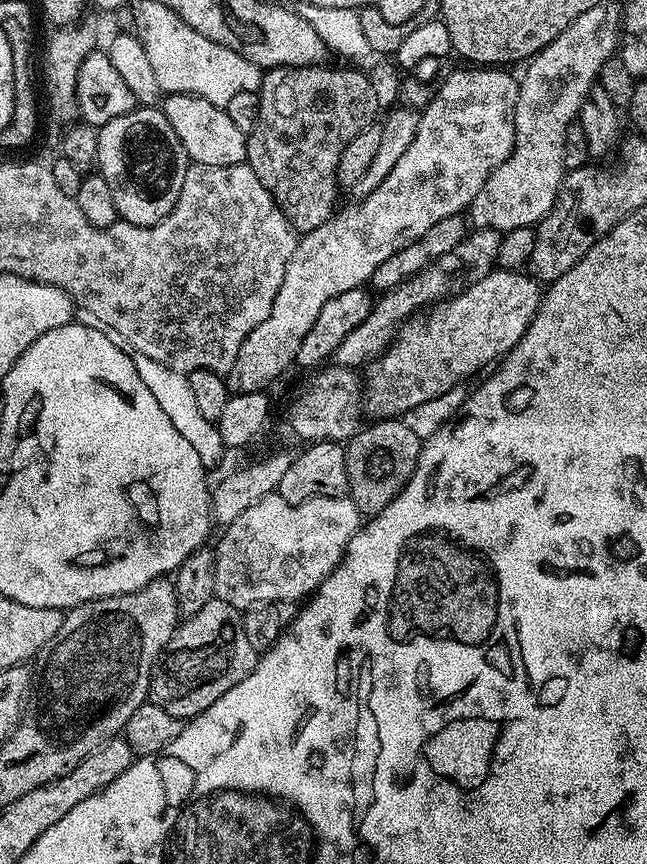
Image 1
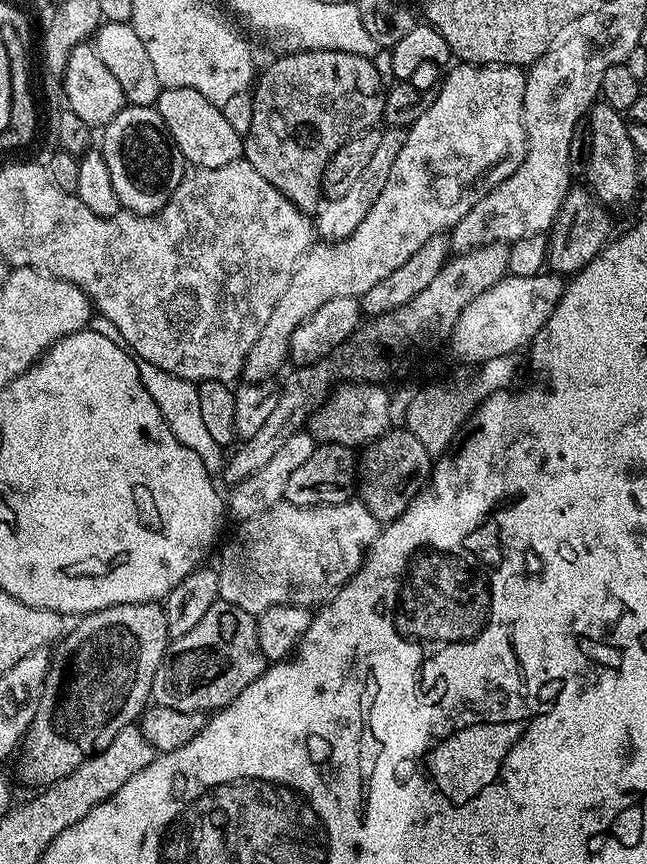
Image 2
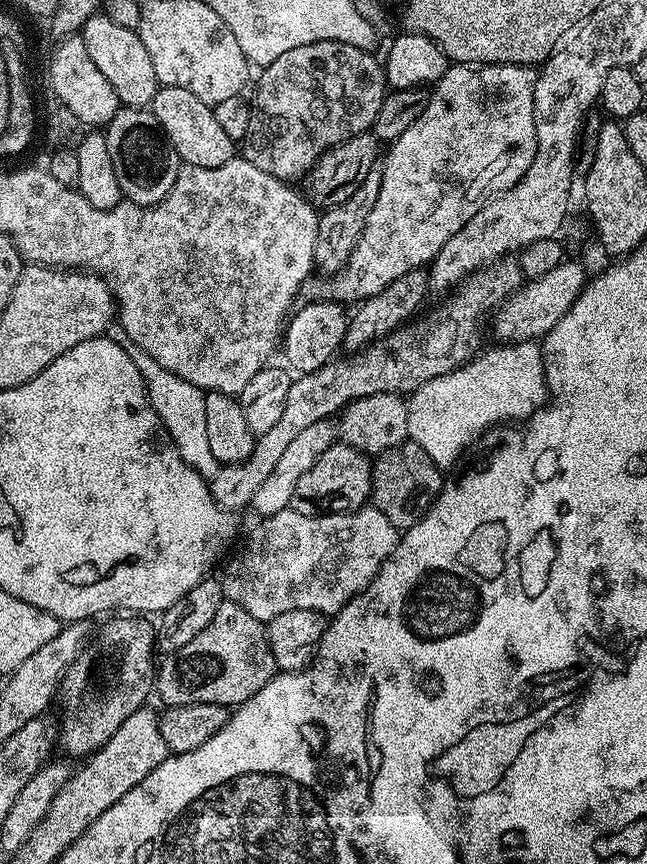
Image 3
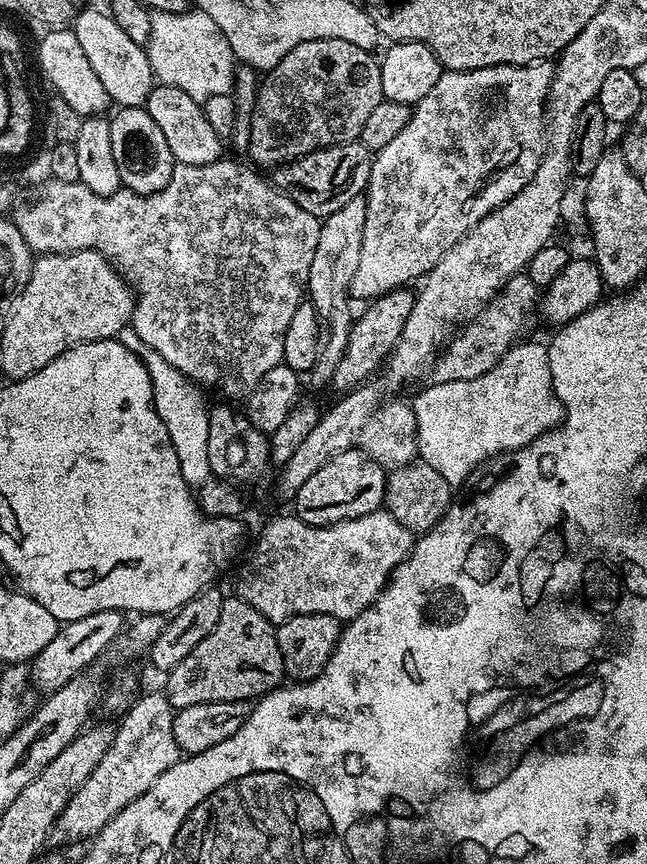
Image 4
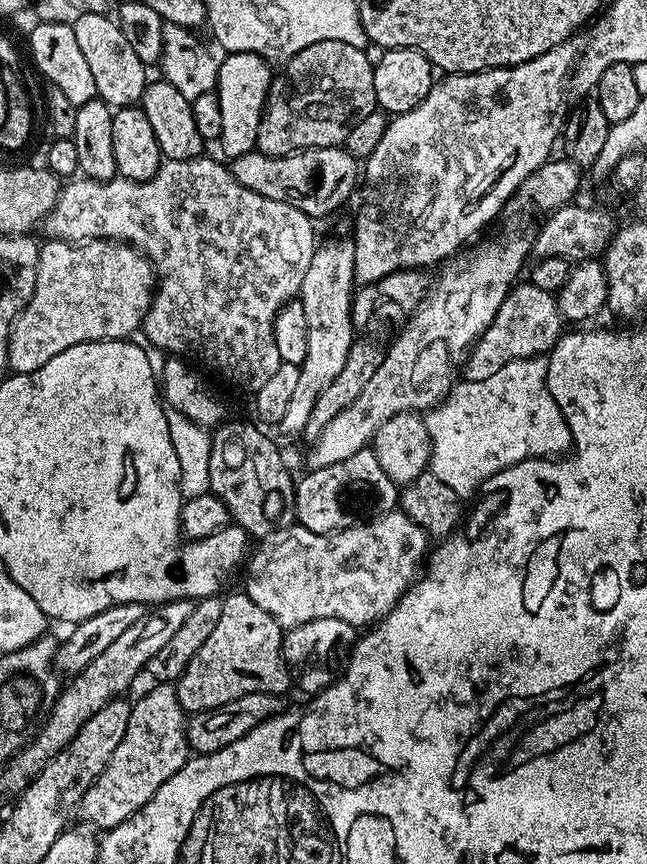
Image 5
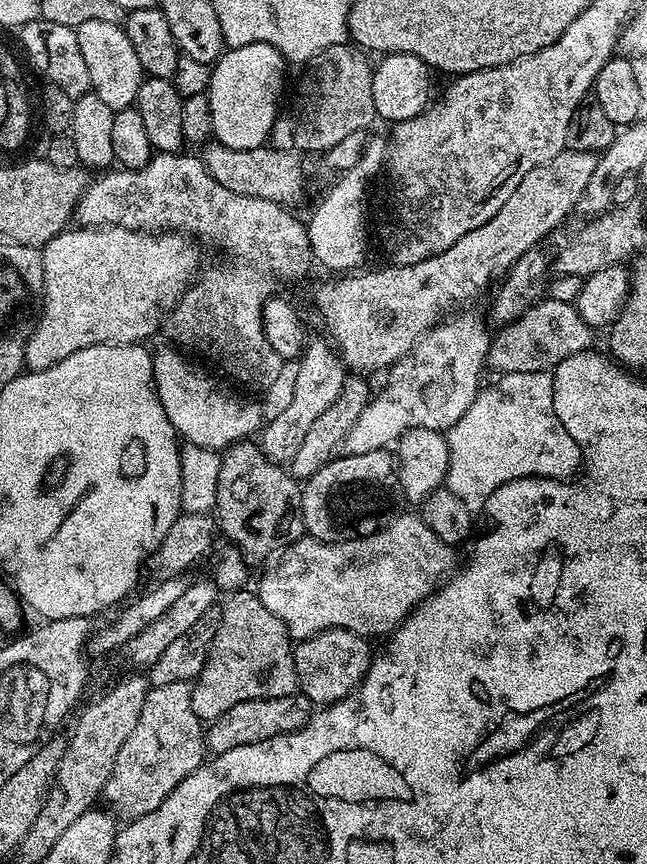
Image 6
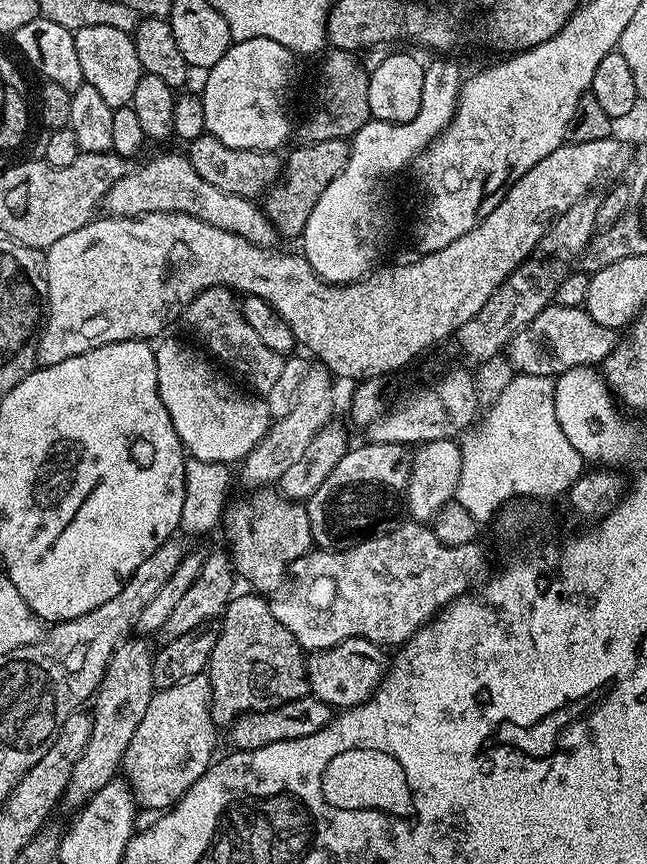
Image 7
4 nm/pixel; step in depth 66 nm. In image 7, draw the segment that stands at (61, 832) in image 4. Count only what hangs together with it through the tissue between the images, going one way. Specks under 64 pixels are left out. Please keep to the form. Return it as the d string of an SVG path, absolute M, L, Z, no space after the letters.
M207 675L186 678L178 686L153 691L146 715L138 722L134 738L130 738L122 765L123 779L131 786L137 805L141 809L167 810L178 803L214 762L216 732L218 726L212 720L212 687Z

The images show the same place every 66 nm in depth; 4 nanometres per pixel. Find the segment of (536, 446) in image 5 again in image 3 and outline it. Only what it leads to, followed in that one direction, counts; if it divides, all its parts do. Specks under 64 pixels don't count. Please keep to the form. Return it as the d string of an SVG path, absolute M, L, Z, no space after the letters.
M509 341L481 351L462 367L450 374L428 379L413 391L407 399L407 430L411 443L421 446L436 466L446 470L460 454L486 429L508 420L527 420L539 411L548 400L548 385L545 382L544 353L537 341Z

